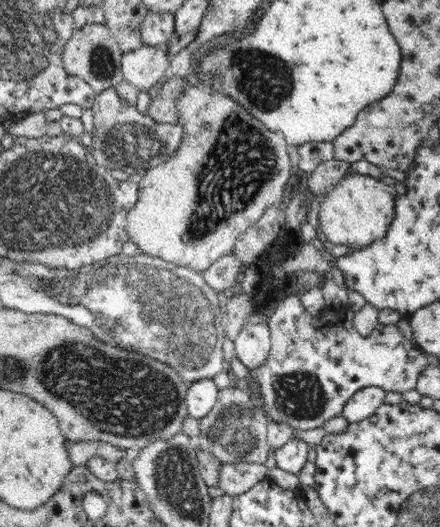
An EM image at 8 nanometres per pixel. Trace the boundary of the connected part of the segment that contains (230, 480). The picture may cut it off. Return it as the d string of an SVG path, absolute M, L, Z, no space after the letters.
M260 463L222 464L219 487L231 497L248 492L255 484L268 478L270 469Z

